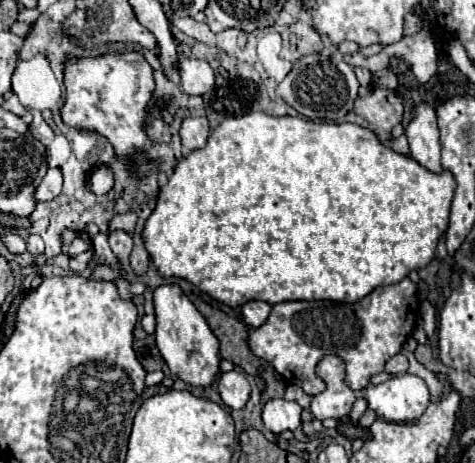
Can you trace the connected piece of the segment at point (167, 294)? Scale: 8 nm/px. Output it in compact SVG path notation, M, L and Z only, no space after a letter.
M163 284L153 290L155 306L155 340L157 348L167 362L173 376L189 382L191 386L209 386L219 376L219 340L207 326L201 312L183 294L179 284Z

